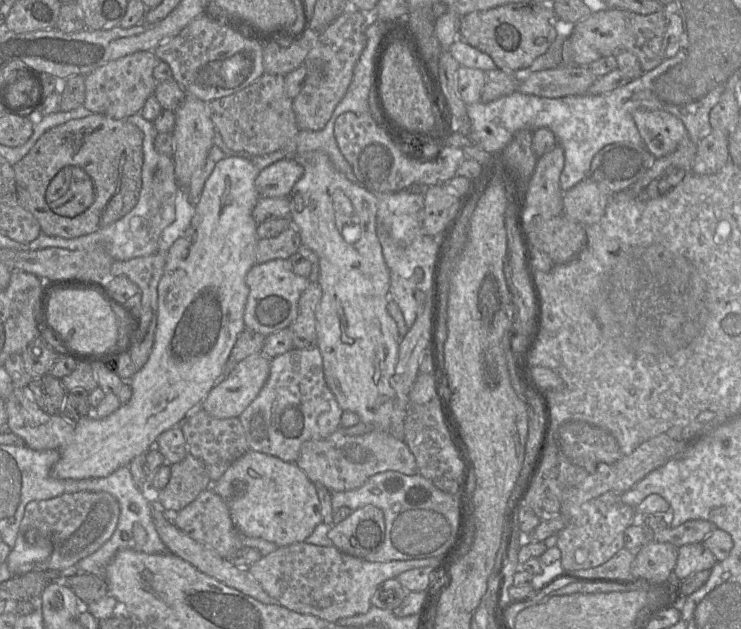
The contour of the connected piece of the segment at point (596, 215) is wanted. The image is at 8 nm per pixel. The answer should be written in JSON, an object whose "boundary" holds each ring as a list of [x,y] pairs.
{"boundary":[[[586,177],[563,193],[563,214],[583,226],[594,224],[604,215],[609,198],[607,191]]]}

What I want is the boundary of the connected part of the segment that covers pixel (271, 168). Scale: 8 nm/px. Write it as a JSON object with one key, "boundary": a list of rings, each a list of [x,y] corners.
{"boundary":[[[286,157],[269,165],[255,179],[259,198],[288,197],[303,173],[304,167],[294,158]]]}

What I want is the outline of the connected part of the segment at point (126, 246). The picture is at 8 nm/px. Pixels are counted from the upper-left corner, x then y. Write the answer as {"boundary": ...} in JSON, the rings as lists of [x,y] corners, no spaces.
{"boundary":[[[134,114],[126,118],[129,123],[138,127],[143,134],[143,162],[142,166],[142,186],[139,193],[139,199],[135,207],[121,219],[107,225],[106,227],[77,238],[65,239],[60,237],[51,237],[41,234],[28,245],[30,250],[38,250],[50,247],[63,248],[71,251],[86,250],[88,248],[104,248],[104,250],[115,261],[126,261],[132,258],[144,257],[154,254],[158,251],[158,241],[163,230],[171,225],[175,220],[175,198],[178,191],[178,184],[175,179],[174,162],[172,156],[166,156],[158,153],[154,148],[154,138],[157,134],[153,123],[144,119],[140,114]]]}

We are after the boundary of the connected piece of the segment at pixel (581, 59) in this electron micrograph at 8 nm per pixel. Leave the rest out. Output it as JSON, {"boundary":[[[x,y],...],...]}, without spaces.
{"boundary":[[[601,9],[574,24],[571,35],[562,46],[562,65],[588,67],[590,63],[600,58],[616,57],[621,51],[629,51],[637,57],[643,73],[646,73],[665,59],[663,53],[665,32],[664,9],[649,15],[619,9]]]}

